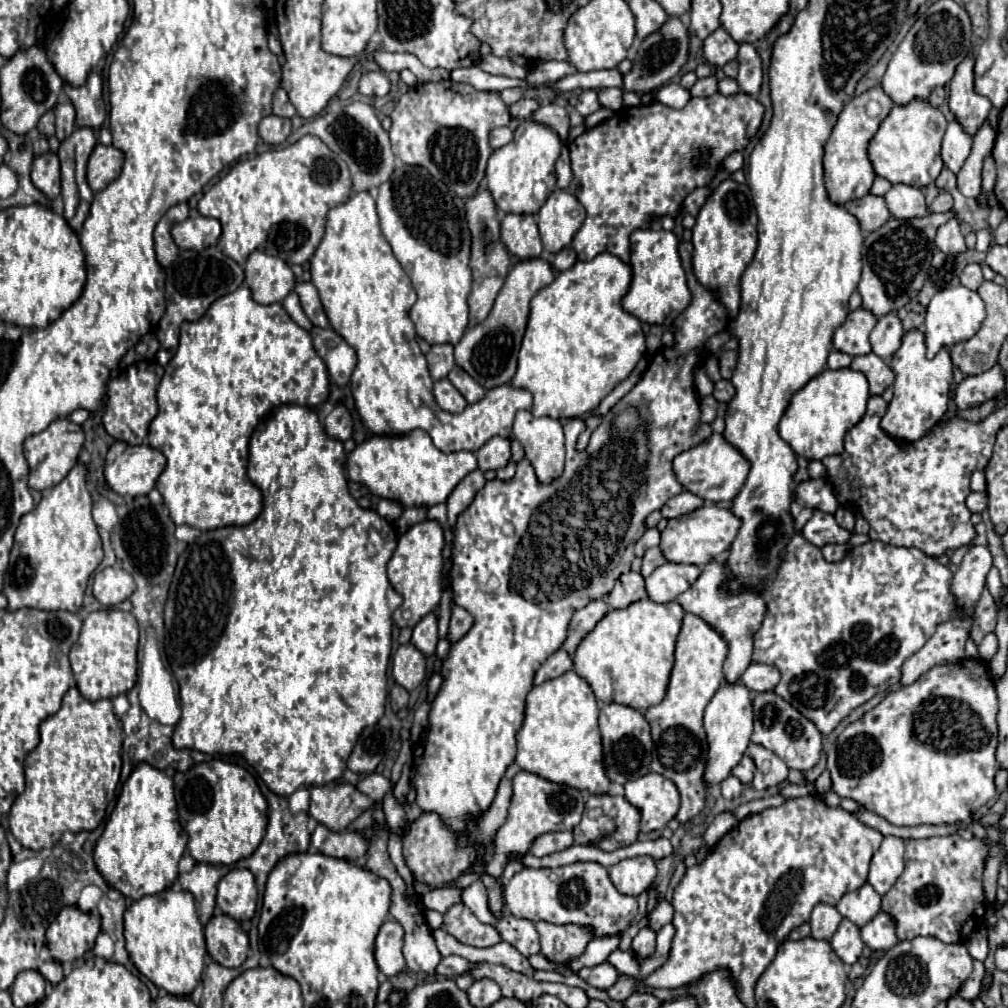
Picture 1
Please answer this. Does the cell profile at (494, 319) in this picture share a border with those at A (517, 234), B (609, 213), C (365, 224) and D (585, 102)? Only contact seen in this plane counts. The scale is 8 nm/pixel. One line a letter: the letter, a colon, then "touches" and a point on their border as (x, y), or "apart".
A: touches (530, 258)
B: apart
C: touches (497, 386)
D: apart

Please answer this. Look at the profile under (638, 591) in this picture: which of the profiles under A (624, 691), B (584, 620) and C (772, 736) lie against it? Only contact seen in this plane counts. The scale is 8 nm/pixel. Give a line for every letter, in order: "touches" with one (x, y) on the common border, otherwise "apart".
A: touches (628, 605)
B: touches (606, 602)
C: apart

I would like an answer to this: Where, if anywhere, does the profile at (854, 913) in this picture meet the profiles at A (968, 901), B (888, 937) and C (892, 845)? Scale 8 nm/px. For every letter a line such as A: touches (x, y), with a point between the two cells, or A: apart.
A: touches (881, 903)
B: touches (870, 920)
C: touches (874, 888)

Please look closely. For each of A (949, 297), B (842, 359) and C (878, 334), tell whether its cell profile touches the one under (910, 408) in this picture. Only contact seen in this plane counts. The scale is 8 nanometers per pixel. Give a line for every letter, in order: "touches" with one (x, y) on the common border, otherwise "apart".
A: touches (925, 347)
B: apart
C: touches (898, 347)

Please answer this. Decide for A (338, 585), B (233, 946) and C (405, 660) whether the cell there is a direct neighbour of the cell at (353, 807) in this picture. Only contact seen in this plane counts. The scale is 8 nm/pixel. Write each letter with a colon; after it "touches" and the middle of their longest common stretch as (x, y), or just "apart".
A: touches (325, 785)
B: apart
C: apart

